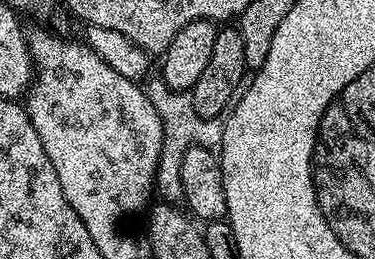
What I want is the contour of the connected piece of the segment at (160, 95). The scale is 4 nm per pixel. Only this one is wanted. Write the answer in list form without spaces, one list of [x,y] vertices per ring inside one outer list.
[[[155,79],[151,89],[149,85],[149,96],[153,107],[157,107],[157,115],[161,117],[163,124],[163,142],[161,143],[161,159],[155,172],[154,188],[157,190],[164,202],[179,203],[183,201],[181,191],[181,159],[185,159],[185,151],[189,147],[200,145],[212,151],[218,150],[223,144],[223,121],[217,117],[202,117],[197,115],[190,96],[182,89],[170,89],[164,85],[162,80]]]

